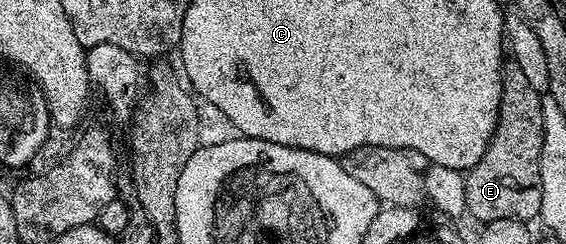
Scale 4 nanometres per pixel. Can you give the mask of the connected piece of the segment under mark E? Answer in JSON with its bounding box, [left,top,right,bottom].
[465,59,545,223]

